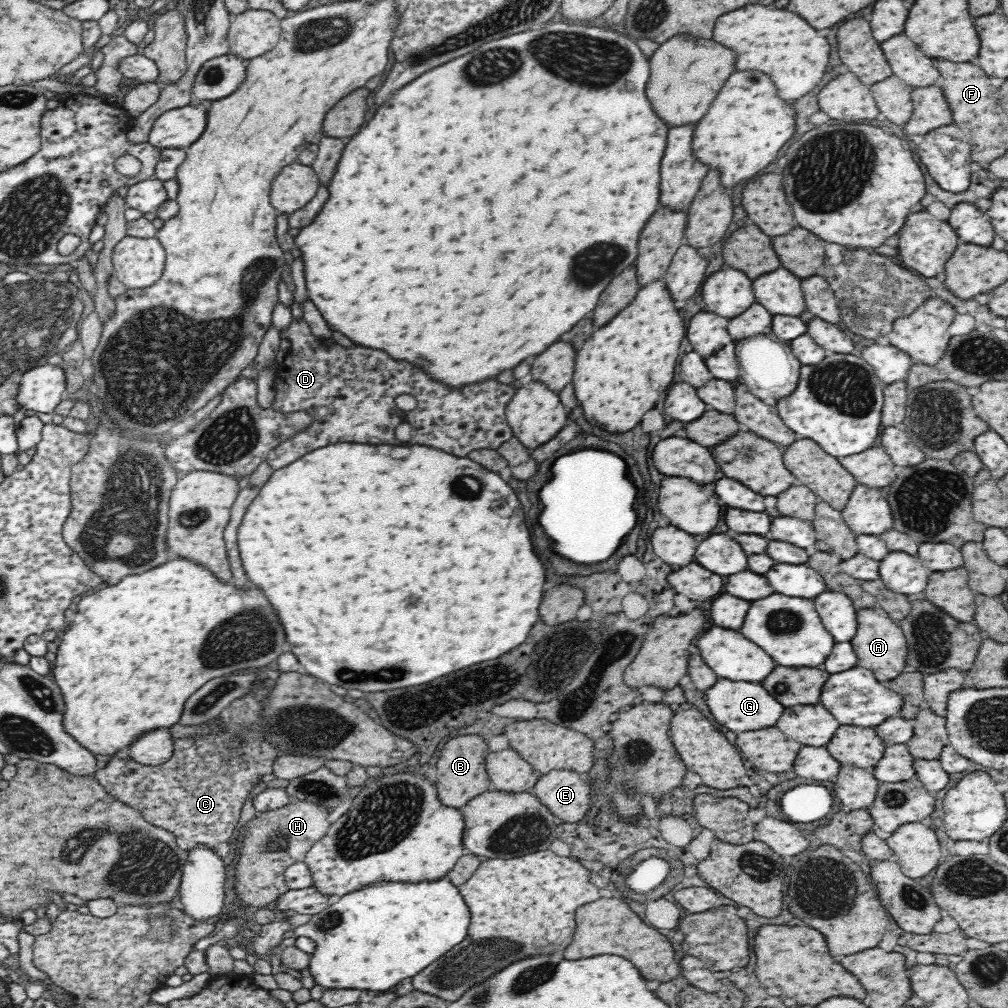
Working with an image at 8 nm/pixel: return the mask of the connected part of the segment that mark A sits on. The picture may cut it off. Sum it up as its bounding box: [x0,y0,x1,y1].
[849,606,908,684]

